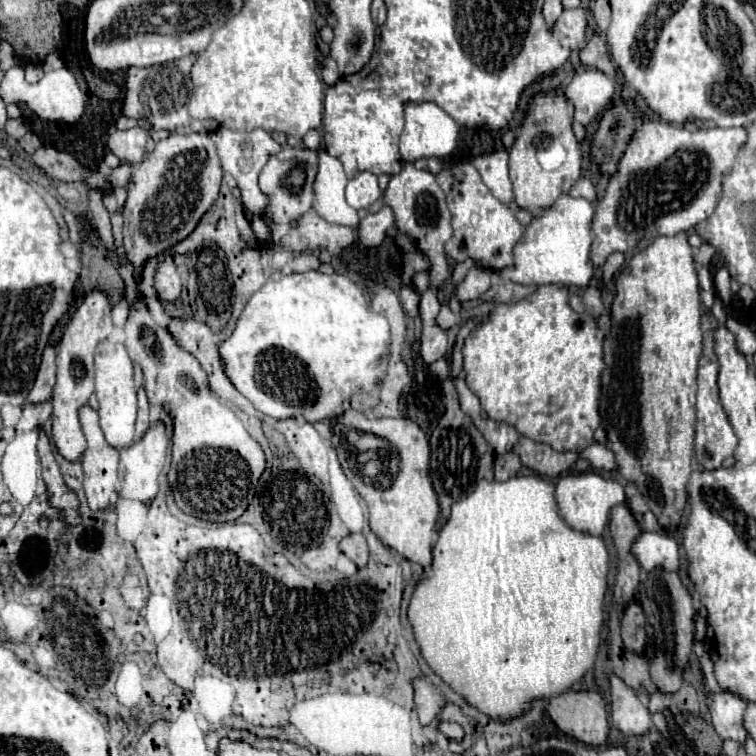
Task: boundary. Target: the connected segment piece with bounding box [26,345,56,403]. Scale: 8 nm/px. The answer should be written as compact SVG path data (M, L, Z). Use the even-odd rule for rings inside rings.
M46 347L42 355L42 365L38 369L36 383L26 399L26 403L44 403L50 399L56 383L56 365L54 365L54 347Z

